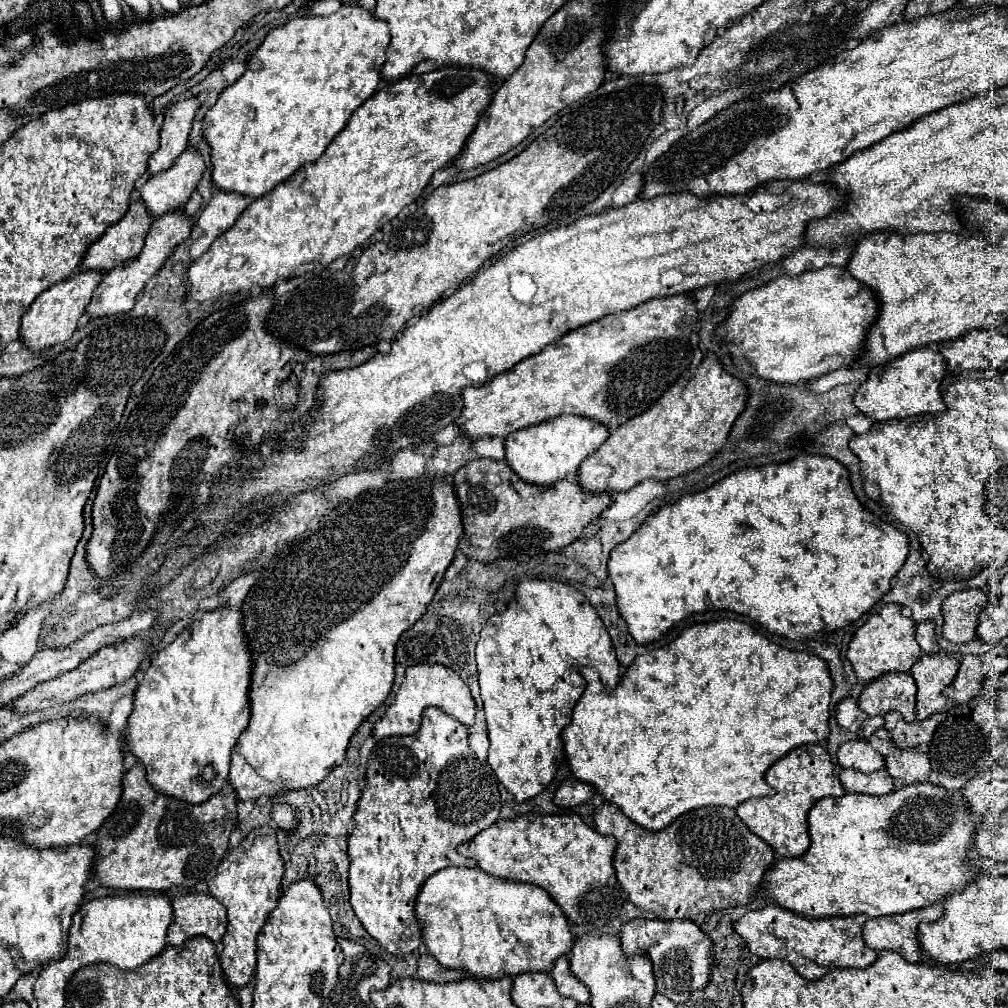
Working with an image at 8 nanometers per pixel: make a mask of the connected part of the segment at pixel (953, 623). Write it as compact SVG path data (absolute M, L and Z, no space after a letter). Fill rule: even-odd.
M962 590L948 596L942 604L944 638L952 642L970 642L976 638L978 614L986 604L988 594L984 590Z

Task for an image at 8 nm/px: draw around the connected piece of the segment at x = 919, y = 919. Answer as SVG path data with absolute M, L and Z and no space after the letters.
M932 904L928 908L868 918L862 936L870 948L876 952L894 950L904 956L908 962L920 962L920 940L918 940L918 924L940 920L944 908L940 904Z

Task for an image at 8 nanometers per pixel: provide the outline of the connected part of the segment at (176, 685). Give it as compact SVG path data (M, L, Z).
M216 608L204 612L200 620L194 620L190 628L180 632L174 642L156 652L156 660L150 662L144 672L142 684L134 694L134 710L128 716L126 748L144 766L150 786L176 800L200 804L218 794L228 778L230 752L248 726L248 680L250 680L250 654L242 632L240 608Z

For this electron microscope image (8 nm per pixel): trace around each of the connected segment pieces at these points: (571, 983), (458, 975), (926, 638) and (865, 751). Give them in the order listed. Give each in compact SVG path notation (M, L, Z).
M560 956L556 960L556 966L550 972L550 976L554 978L554 984L562 996L570 996L578 1004L588 1004L588 988L584 988L584 984L580 984L580 980L572 978L572 970L568 968L566 956Z
M422 954L418 960L418 978L426 982L454 982L466 978L464 972L458 970L444 970L438 960L434 960L432 954Z
M932 620L920 622L918 628L916 628L916 640L918 640L920 648L922 648L926 654L930 654L930 652L938 652L938 650L940 650L934 628L936 628L936 624L932 624Z
M852 740L840 746L838 764L858 772L876 772L884 766L884 756L866 740Z

